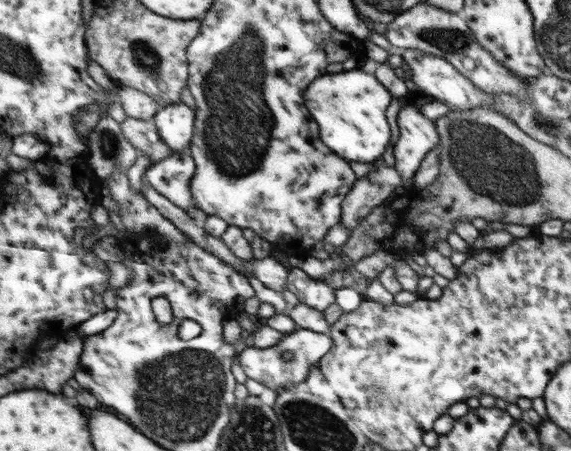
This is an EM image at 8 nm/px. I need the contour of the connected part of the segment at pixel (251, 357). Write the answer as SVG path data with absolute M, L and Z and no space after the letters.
M298 328L285 335L270 348L259 349L252 344L240 353L239 360L248 378L261 382L278 393L289 382L304 382L313 366L331 349L333 340L329 335Z

